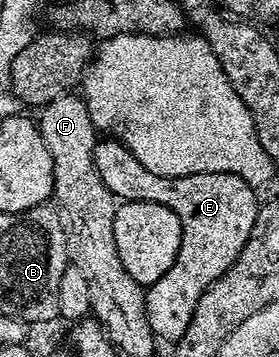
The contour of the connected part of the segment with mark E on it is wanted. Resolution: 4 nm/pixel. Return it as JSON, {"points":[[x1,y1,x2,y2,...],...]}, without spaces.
{"points":[[104,137,97,142,94,149,94,165,98,169,98,177,102,177,106,189,110,189,110,193,115,195,117,200,154,201,158,205,166,205,178,217,182,225,182,241,178,249,178,257,174,265,170,265,170,269,166,269,166,273,158,277,158,281,154,281,146,288,144,300,146,301,146,321,150,321,152,334,161,340,181,339,190,325,190,317,194,317,194,309,202,293,210,289,210,285,214,285,214,281,218,281,218,277,222,277,222,273,226,273,226,269,230,269,234,261,238,261,254,229,256,214,260,212,260,203,258,198,256,199,257,188,251,183,242,181,242,177,234,173,198,173,173,179,162,177,158,173,150,173,150,169,146,169,146,165,142,165,142,161,134,157,130,148,125,147,116,137]]}

